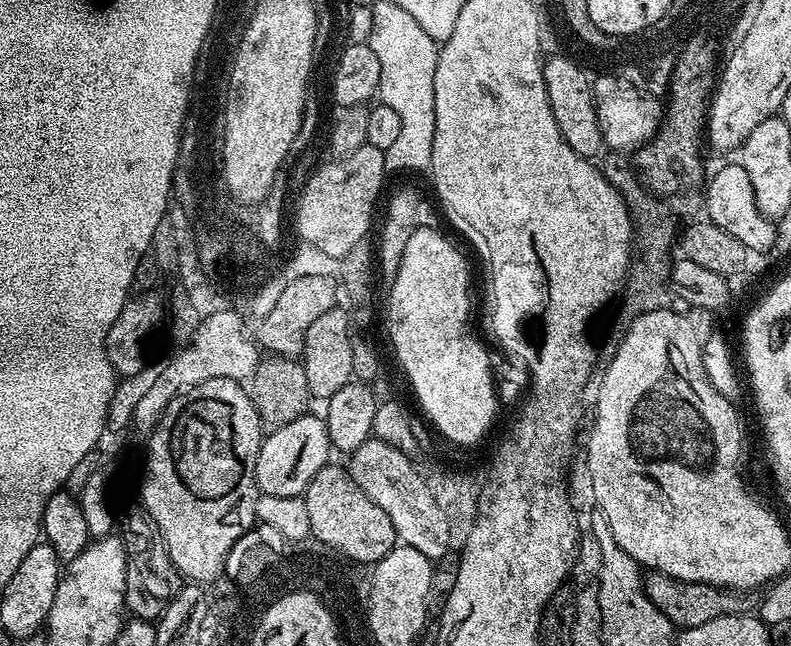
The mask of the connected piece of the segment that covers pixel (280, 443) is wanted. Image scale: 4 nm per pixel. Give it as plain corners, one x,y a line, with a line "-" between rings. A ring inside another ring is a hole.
305,414
281,428
271,429
263,437
256,463
256,486
265,496
290,498
303,496
308,483
329,463
328,425
319,415

